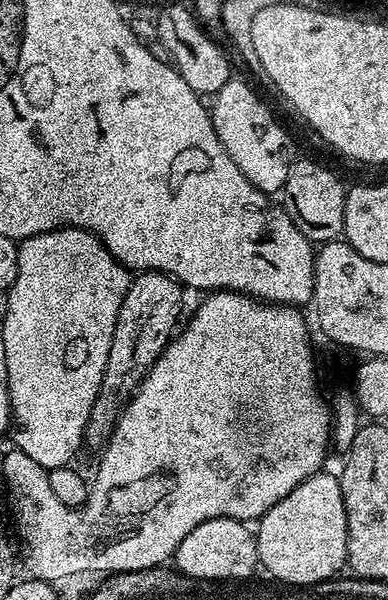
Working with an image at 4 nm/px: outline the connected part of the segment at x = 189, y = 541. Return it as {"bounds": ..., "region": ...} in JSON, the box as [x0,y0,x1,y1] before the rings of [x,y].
{"bounds":[174,517,258,581],"region":[[[215,517],[206,519],[206,523],[198,523],[182,543],[178,543],[174,565],[179,572],[197,577],[198,579],[210,579],[211,581],[243,581],[251,578],[255,569],[258,569],[258,558],[256,555],[255,532],[245,522],[235,521],[229,517]]]}

